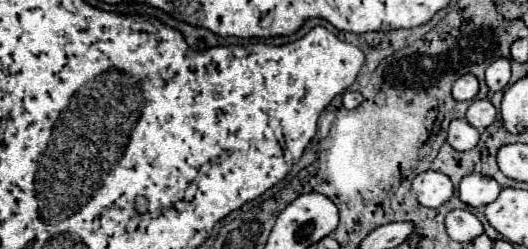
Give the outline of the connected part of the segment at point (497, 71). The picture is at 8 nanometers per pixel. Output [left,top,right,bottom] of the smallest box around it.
[486,59,510,91]

